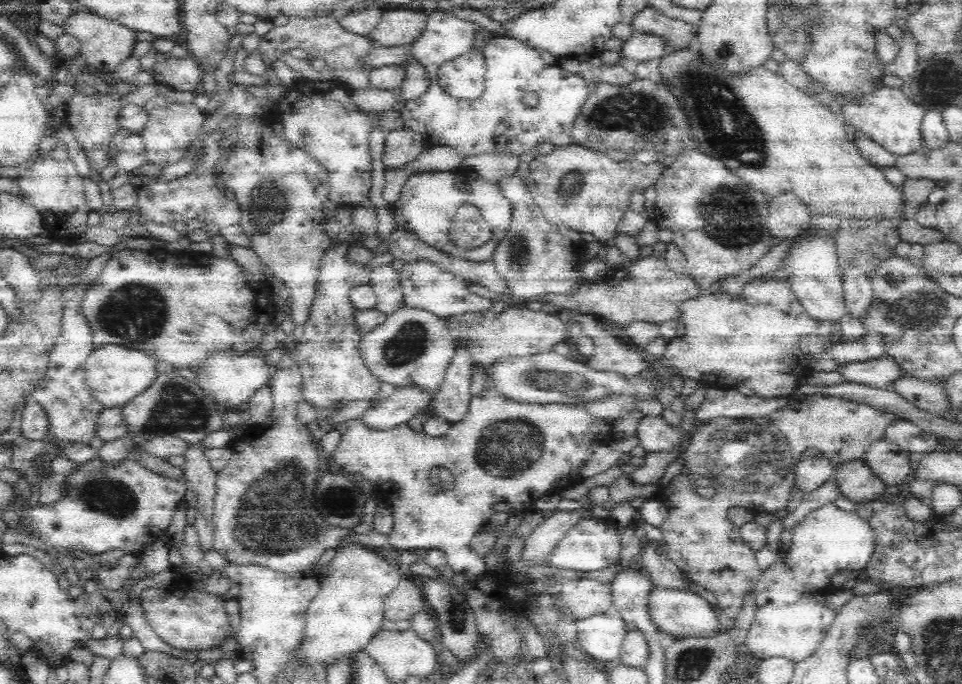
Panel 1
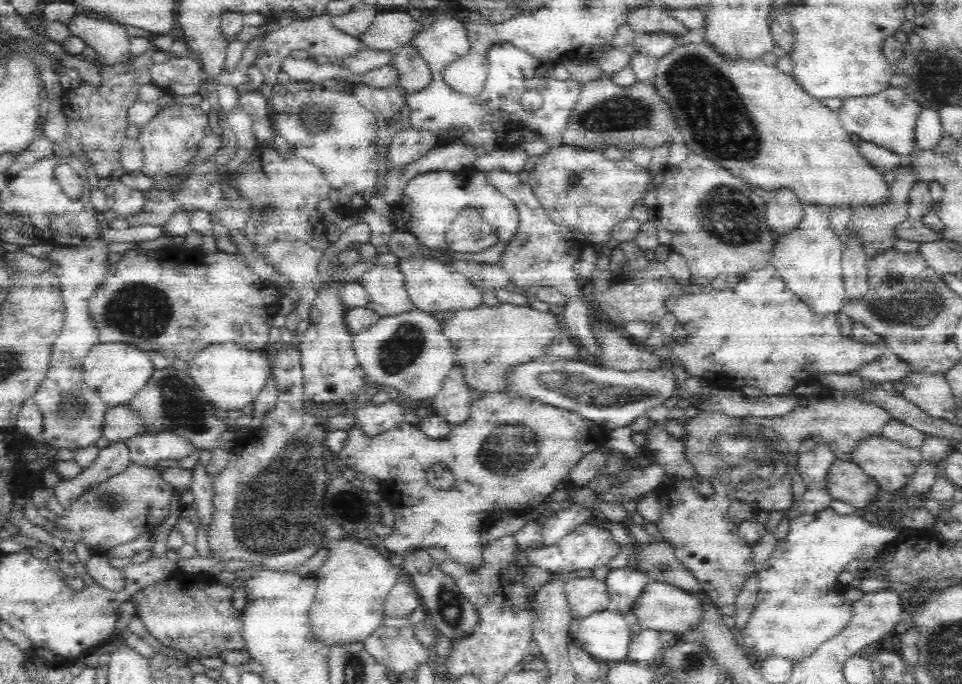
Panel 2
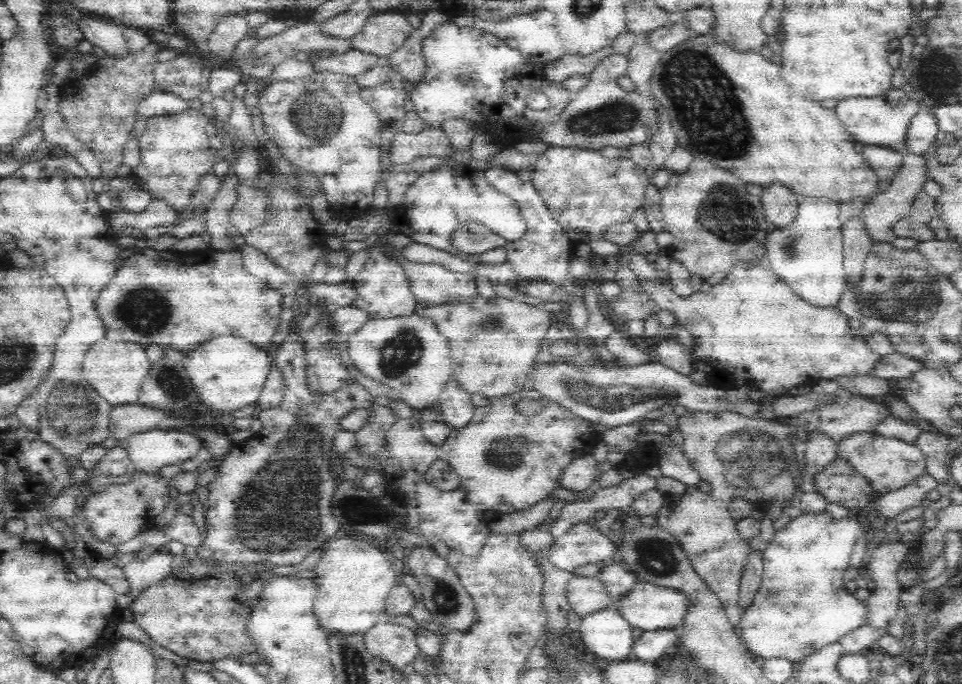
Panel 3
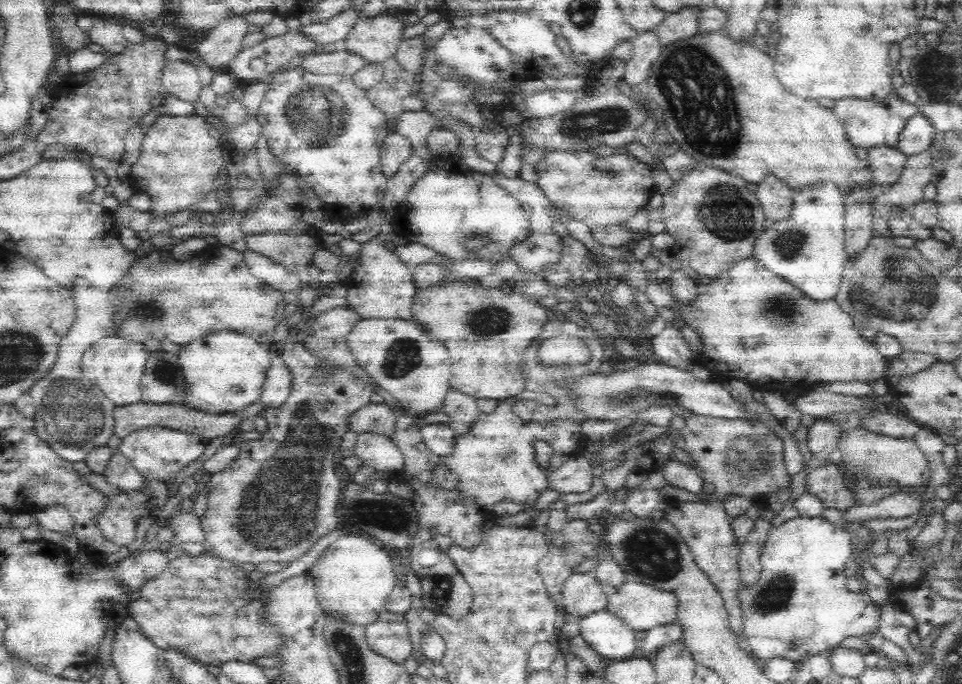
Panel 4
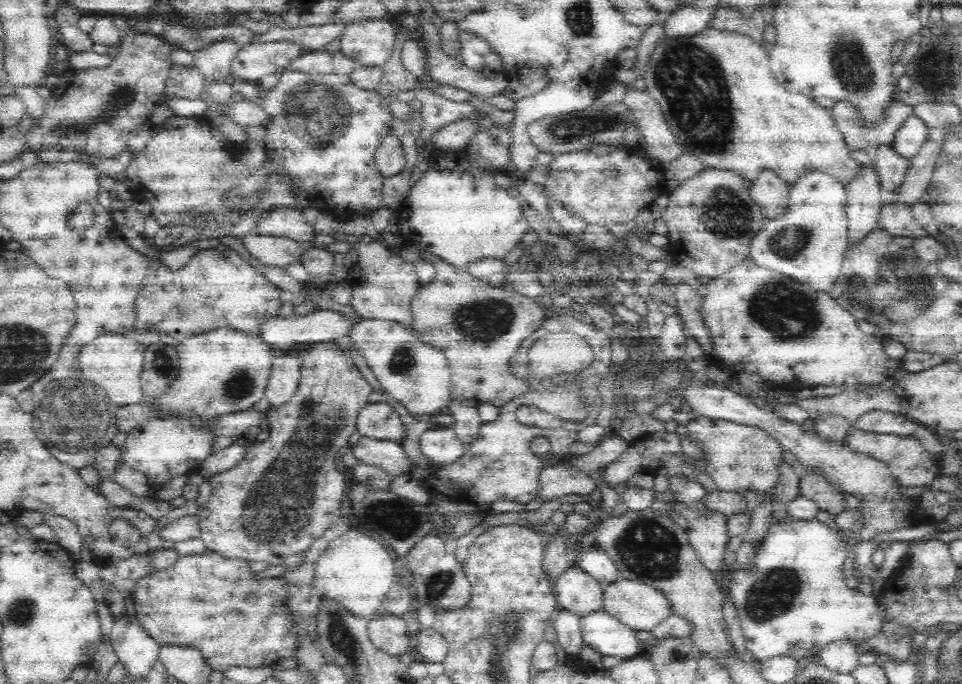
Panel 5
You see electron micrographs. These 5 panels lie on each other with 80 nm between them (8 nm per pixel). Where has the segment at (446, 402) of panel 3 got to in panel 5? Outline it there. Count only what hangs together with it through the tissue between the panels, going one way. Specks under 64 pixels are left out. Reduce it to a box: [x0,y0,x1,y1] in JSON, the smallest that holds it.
[445,398,484,447]

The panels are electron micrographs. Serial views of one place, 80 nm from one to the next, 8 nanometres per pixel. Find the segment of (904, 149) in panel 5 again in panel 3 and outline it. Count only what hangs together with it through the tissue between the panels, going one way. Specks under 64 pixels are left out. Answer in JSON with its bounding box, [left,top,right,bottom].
[905,109,939,155]

